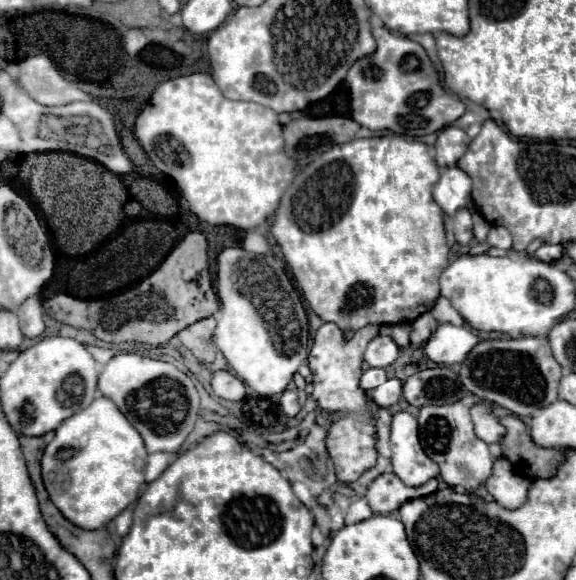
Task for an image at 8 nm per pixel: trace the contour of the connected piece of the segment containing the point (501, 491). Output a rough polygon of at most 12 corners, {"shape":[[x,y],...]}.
{"shape":[[497,458],[487,480],[489,494],[509,510],[527,500],[529,478]]}

